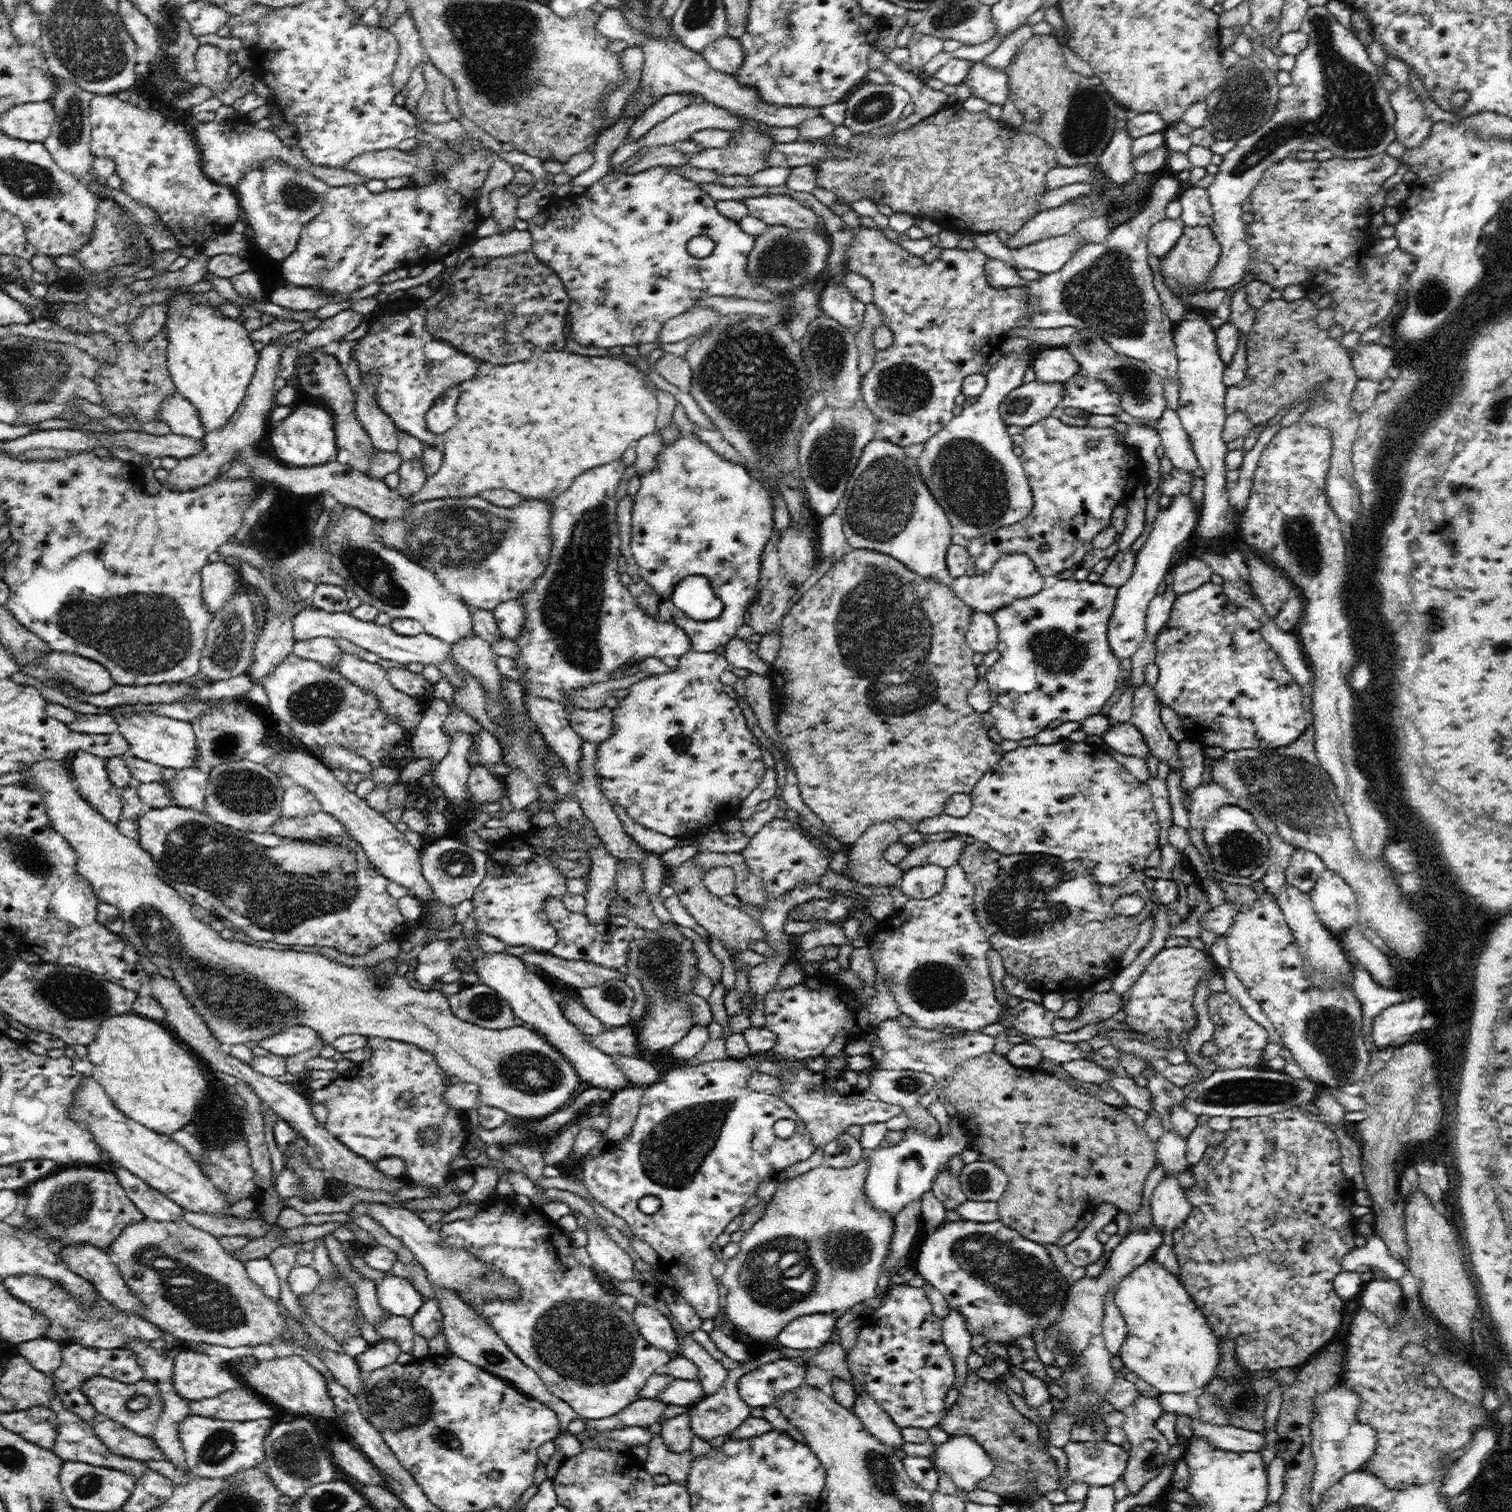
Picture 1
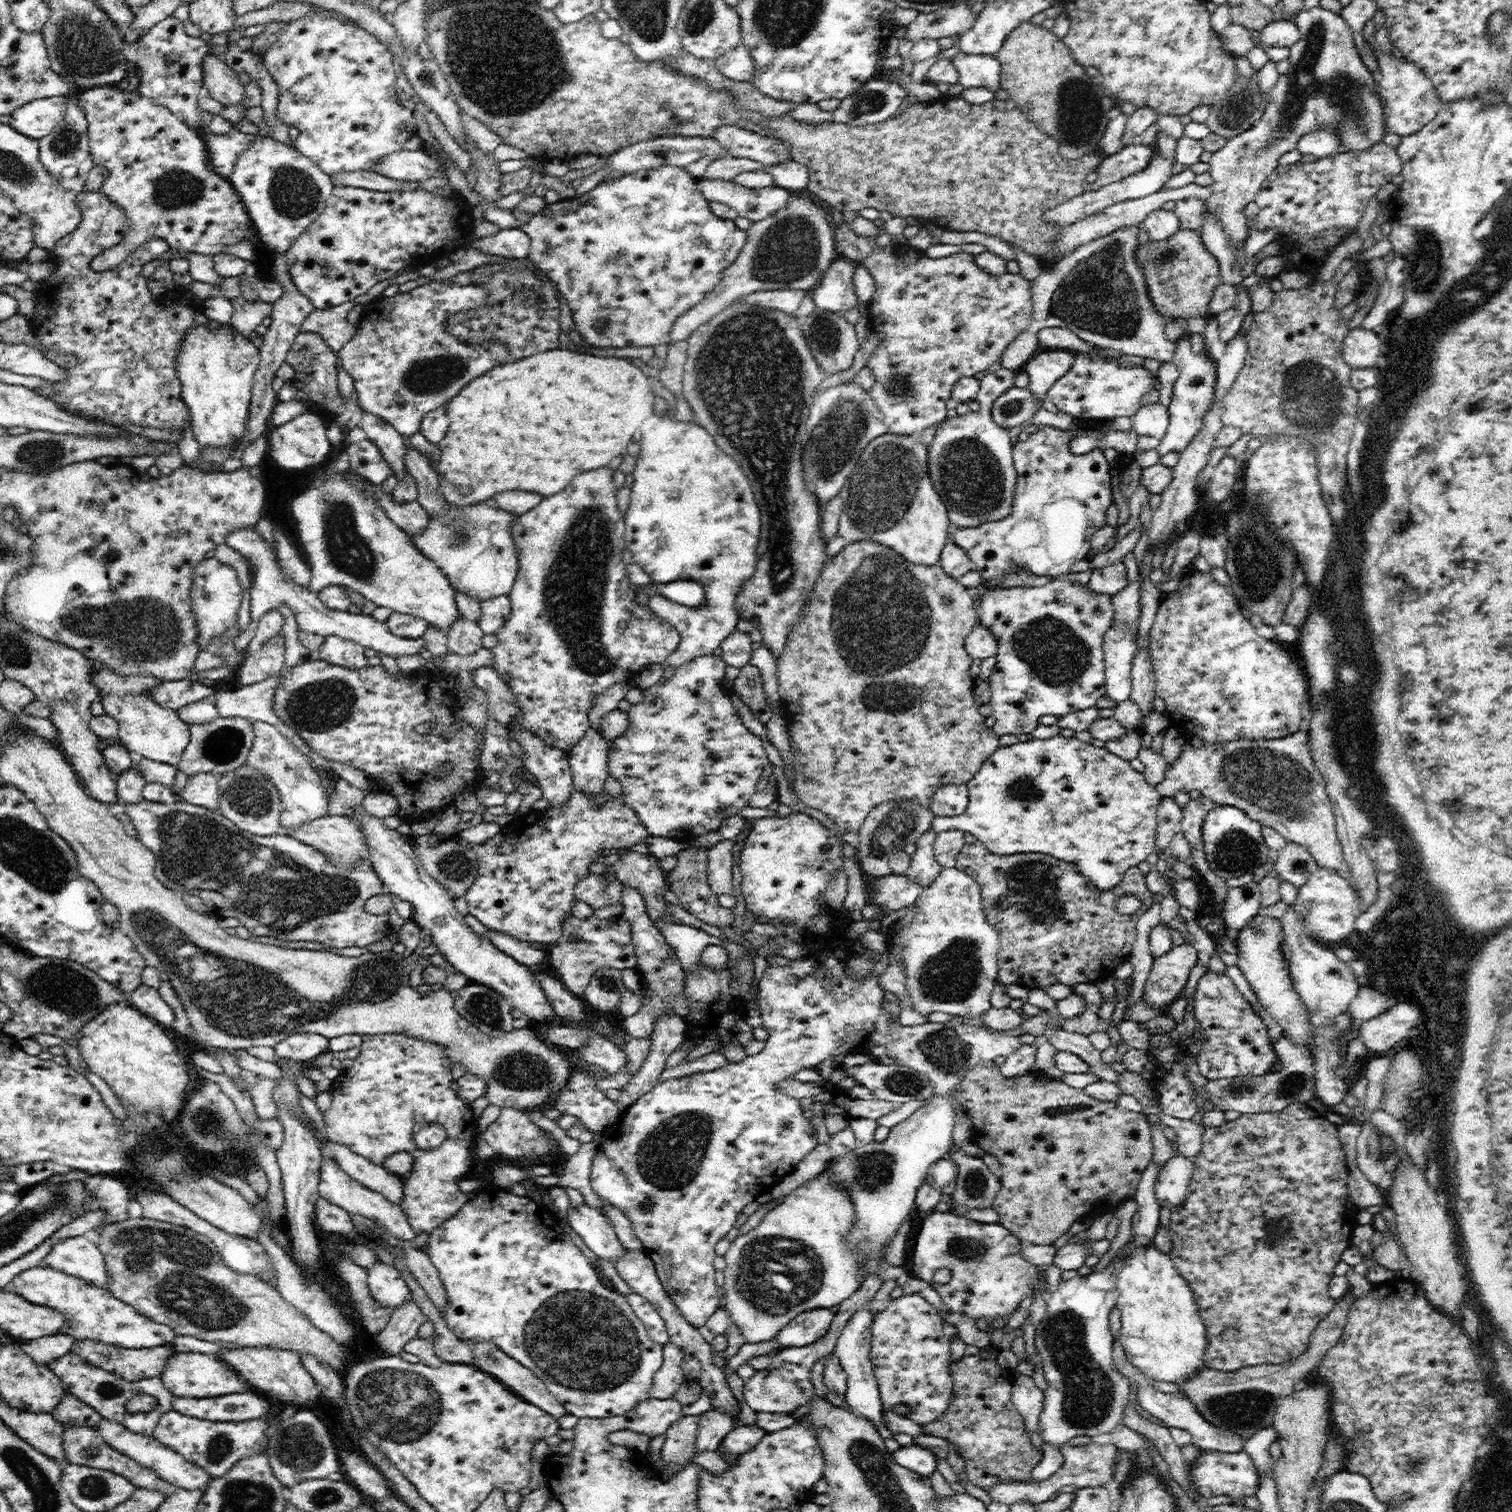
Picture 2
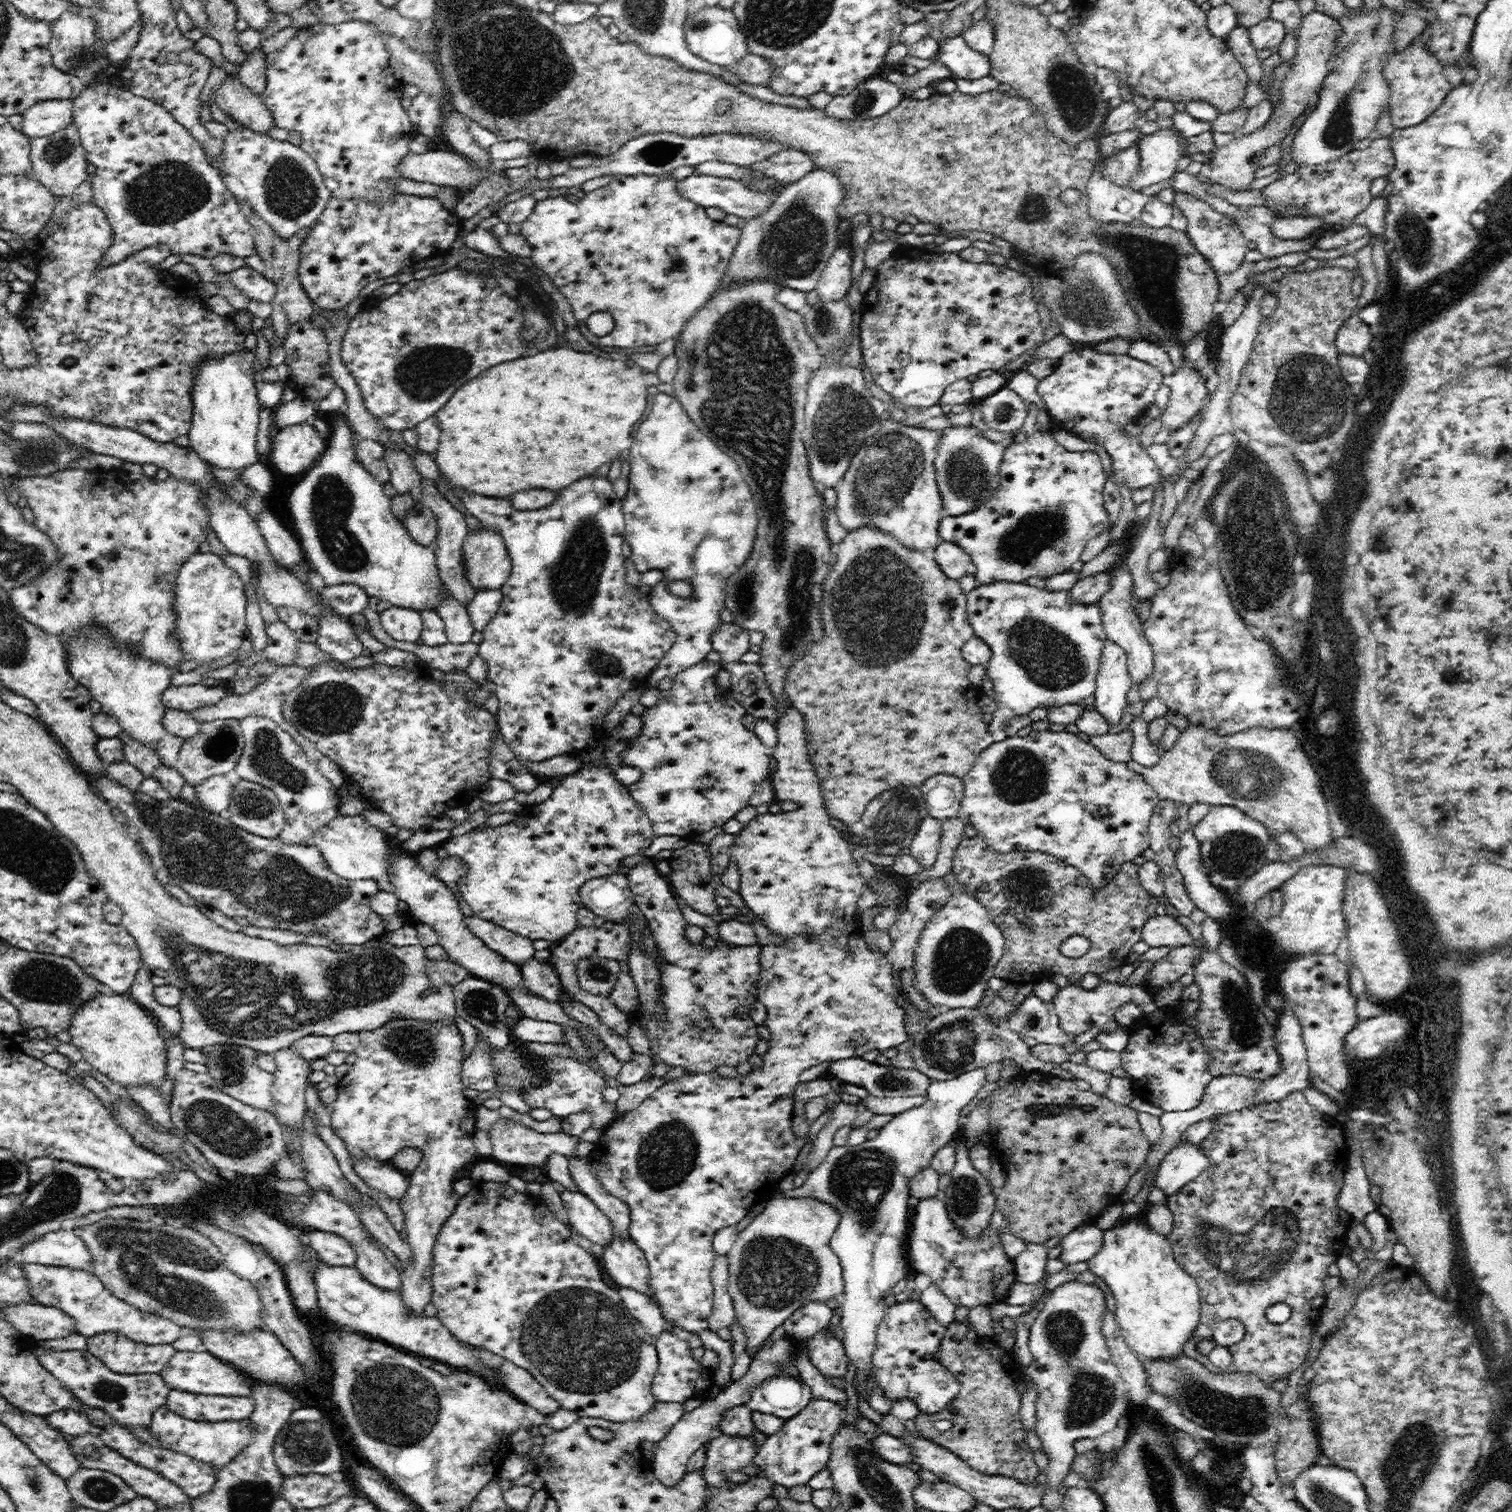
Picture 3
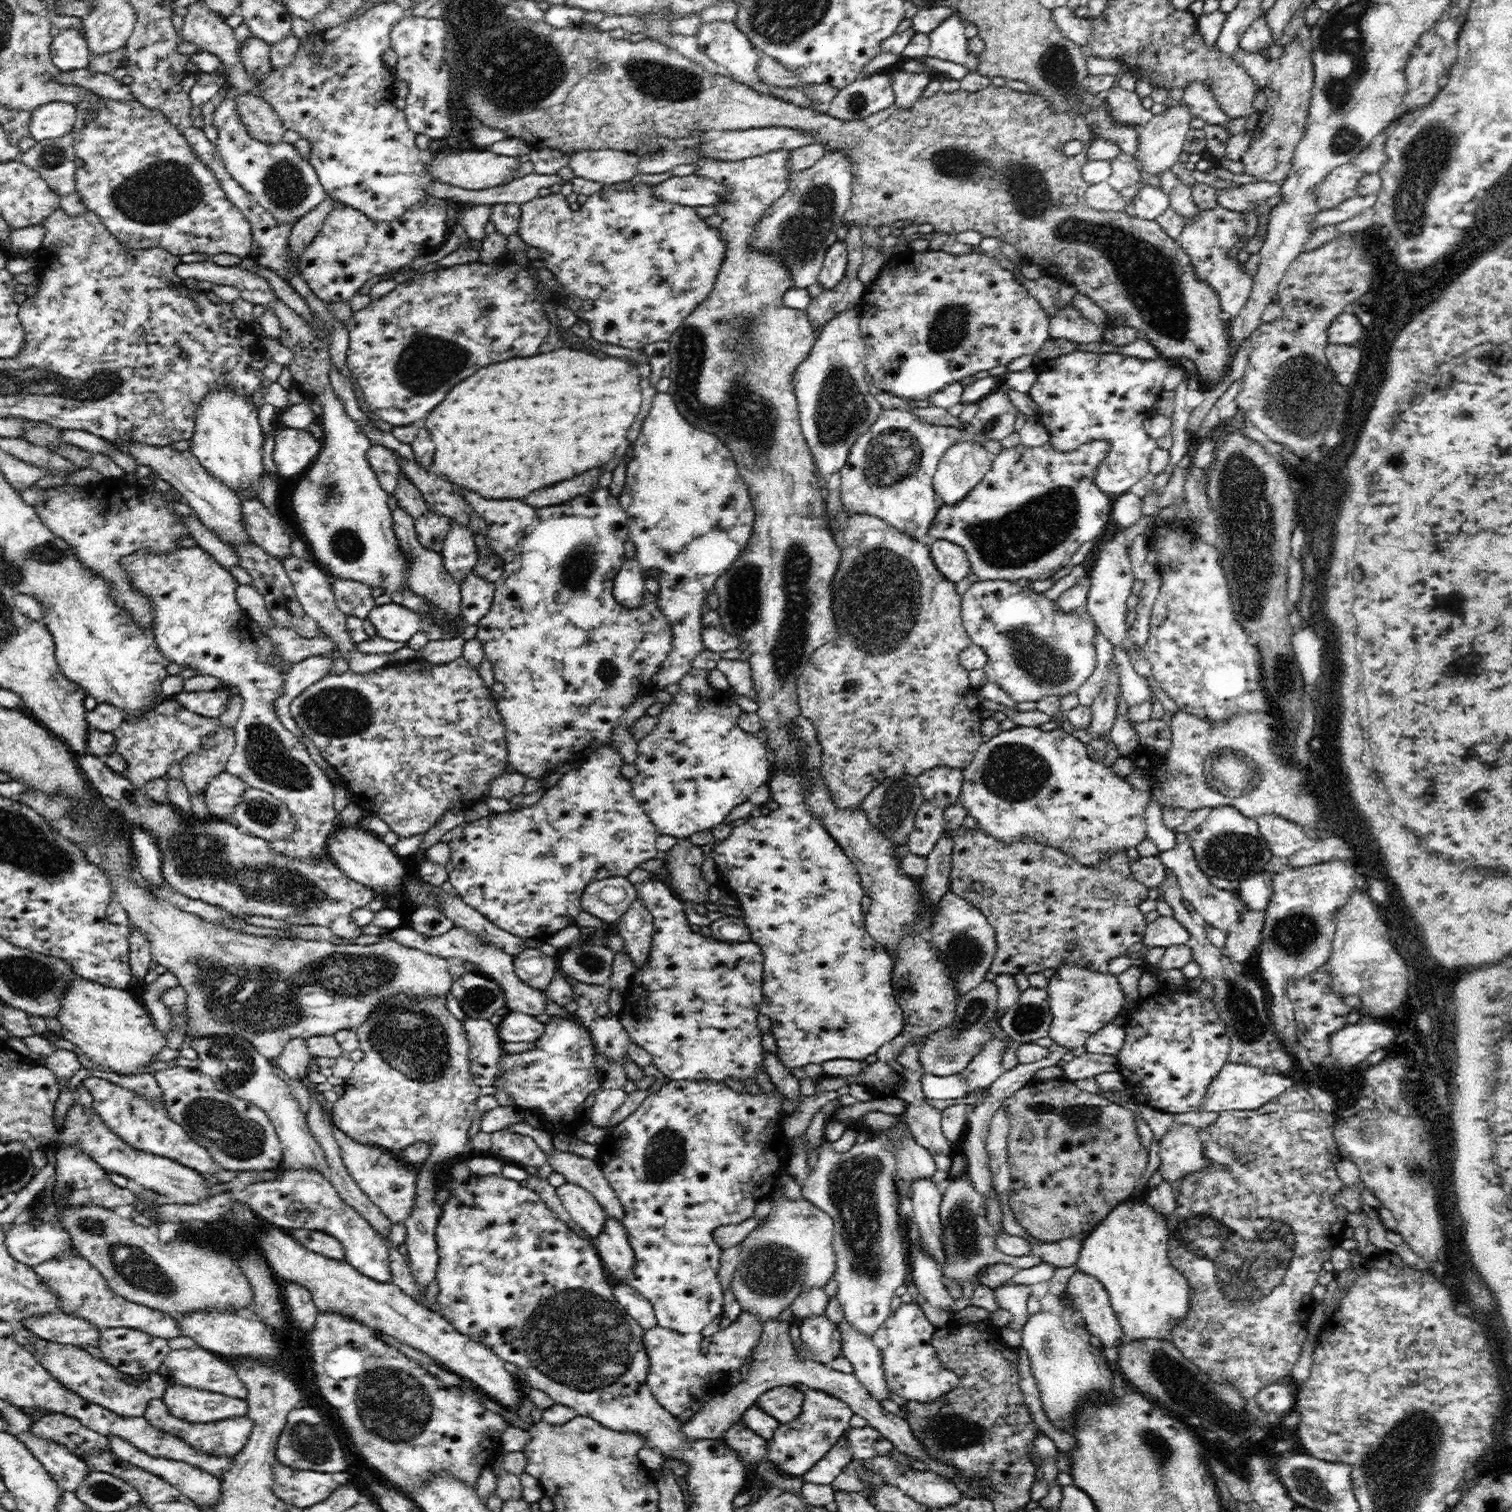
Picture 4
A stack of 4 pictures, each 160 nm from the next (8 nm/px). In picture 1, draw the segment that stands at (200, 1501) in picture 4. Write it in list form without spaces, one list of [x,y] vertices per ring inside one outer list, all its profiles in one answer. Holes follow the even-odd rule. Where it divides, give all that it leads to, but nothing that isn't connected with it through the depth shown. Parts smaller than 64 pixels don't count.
[[[97,1413],[91,1422],[96,1436],[114,1454],[144,1463],[147,1468],[167,1474],[177,1485],[188,1480],[187,1475],[181,1476],[178,1473],[176,1476],[174,1468],[168,1464],[160,1448],[149,1436],[132,1432],[105,1414]]]

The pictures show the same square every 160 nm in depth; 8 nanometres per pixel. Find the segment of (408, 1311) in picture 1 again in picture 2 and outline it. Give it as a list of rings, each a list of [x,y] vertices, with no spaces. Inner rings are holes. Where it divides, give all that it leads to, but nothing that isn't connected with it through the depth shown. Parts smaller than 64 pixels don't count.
[[[382,1262],[370,1268],[367,1280],[371,1296],[382,1306],[396,1310],[414,1302],[404,1274]]]

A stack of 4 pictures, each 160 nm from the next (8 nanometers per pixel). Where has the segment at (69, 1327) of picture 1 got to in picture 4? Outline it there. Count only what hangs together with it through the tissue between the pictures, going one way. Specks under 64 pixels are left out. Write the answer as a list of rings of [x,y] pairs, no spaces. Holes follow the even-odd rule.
[[[83,1257],[44,1262],[32,1267],[32,1271],[38,1276],[37,1281],[41,1286],[57,1299],[57,1310],[82,1318],[93,1330],[100,1332],[108,1328],[126,1328],[148,1334],[154,1340],[163,1339],[168,1342],[183,1336],[183,1328],[178,1325],[177,1318],[159,1310],[138,1306],[113,1294],[104,1278]]]

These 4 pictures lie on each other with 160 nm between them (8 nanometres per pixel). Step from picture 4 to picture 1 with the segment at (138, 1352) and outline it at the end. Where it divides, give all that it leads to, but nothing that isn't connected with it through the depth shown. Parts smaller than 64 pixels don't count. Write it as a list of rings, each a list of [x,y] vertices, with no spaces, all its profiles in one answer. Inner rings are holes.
[[[68,1345],[62,1347],[61,1365],[50,1375],[52,1377],[53,1390],[60,1395],[64,1405],[71,1412],[79,1414],[84,1420],[92,1421],[96,1416],[95,1407],[87,1401],[83,1386],[89,1378],[99,1376],[119,1380],[120,1382],[138,1382],[142,1380],[144,1373],[136,1363],[136,1357],[130,1352],[124,1352],[120,1347],[112,1349],[89,1349],[82,1345]]]

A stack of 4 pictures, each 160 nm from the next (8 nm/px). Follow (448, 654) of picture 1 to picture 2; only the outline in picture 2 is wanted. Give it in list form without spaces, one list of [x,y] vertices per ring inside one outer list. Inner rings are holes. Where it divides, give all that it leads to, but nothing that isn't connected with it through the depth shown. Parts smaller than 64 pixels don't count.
[[[242,529],[232,533],[227,538],[227,545],[234,548],[243,555],[249,564],[254,568],[254,582],[251,584],[251,604],[250,604],[250,624],[248,628],[240,633],[238,645],[246,648],[248,643],[258,630],[258,622],[268,610],[277,609],[280,604],[288,605],[294,614],[297,622],[298,632],[322,635],[323,637],[338,637],[345,641],[352,641],[364,649],[372,648],[376,650],[377,655],[390,657],[398,660],[403,656],[419,655],[424,648],[427,649],[427,642],[423,636],[408,638],[394,634],[387,621],[379,622],[372,615],[364,613],[353,614],[348,610],[332,610],[318,599],[318,594],[313,594],[308,590],[303,590],[294,585],[292,581],[287,580],[284,572],[281,570],[278,562],[274,560],[274,555],[270,553],[267,542],[262,535],[254,529]]]

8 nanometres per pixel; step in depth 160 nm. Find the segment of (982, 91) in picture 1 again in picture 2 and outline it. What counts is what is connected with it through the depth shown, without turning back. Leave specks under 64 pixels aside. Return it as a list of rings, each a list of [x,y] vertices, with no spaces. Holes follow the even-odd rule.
[[[959,51],[952,61],[959,74],[959,84],[965,89],[986,88],[992,93],[1000,90],[1002,67],[996,56],[989,54],[966,54]]]

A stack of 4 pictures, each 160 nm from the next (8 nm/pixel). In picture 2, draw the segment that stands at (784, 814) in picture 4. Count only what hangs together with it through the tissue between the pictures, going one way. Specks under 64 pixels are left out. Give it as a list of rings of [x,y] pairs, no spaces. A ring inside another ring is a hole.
[[[792,815],[756,820],[740,852],[741,892],[746,908],[756,917],[794,920],[796,927],[804,930],[803,925],[824,906],[823,888],[828,874],[843,867],[845,847],[811,817]],[[845,916],[844,921],[837,921],[834,918],[834,928],[827,937],[811,936],[806,934],[804,945],[816,944],[817,948],[812,948],[809,954],[802,959],[790,962],[785,967],[767,967],[761,981],[759,982],[759,995],[757,1003],[760,1007],[761,1017],[763,1018],[763,1027],[767,1030],[767,1040],[765,1047],[758,1052],[758,1054],[748,1055],[740,1062],[726,1061],[723,1066],[715,1070],[694,1072],[689,1076],[682,1076],[680,1078],[668,1078],[668,1080],[660,1080],[656,1083],[646,1094],[643,1094],[624,1114],[620,1117],[617,1127],[610,1125],[603,1131],[605,1140],[600,1141],[598,1152],[594,1156],[592,1164],[590,1164],[590,1184],[592,1190],[604,1203],[618,1209],[620,1213],[630,1221],[634,1234],[643,1242],[645,1246],[644,1252],[655,1263],[656,1271],[660,1276],[666,1293],[669,1298],[681,1310],[683,1317],[690,1325],[694,1327],[702,1327],[708,1323],[708,1319],[718,1310],[719,1302],[722,1296],[718,1293],[718,1286],[715,1282],[716,1266],[714,1262],[718,1257],[718,1253],[714,1249],[716,1243],[720,1238],[724,1238],[735,1224],[738,1214],[748,1206],[750,1202],[754,1202],[758,1194],[770,1192],[778,1182],[788,1175],[799,1162],[803,1161],[812,1150],[820,1146],[812,1131],[810,1119],[806,1114],[802,1113],[800,1103],[796,1102],[795,1098],[789,1095],[783,1095],[780,1091],[774,1089],[774,1084],[784,1080],[784,1078],[793,1078],[794,1074],[801,1069],[817,1069],[817,1066],[827,1057],[834,1057],[839,1053],[868,1053],[872,1046],[887,1041],[888,1029],[886,1029],[886,1022],[888,1013],[881,1007],[883,1002],[883,991],[878,985],[877,971],[865,981],[854,980],[848,977],[844,972],[849,961],[848,951],[846,945],[850,940],[845,935],[845,929],[848,920]],[[780,1124],[787,1126],[783,1131],[780,1131]],[[649,1198],[652,1201],[652,1208],[646,1212],[638,1210],[638,1206]]]

